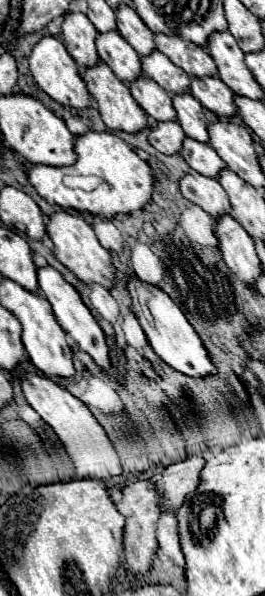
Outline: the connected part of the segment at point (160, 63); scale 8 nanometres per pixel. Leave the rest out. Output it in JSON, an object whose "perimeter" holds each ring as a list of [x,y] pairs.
{"perimeter":[[[153,50],[147,56],[141,56],[141,68],[143,68],[143,74],[155,80],[165,92],[169,94],[189,92],[189,76],[159,50]]]}

